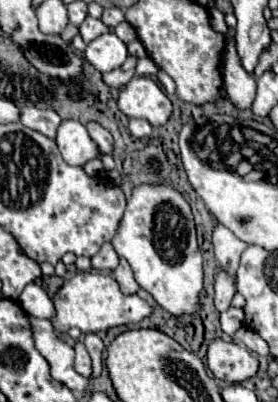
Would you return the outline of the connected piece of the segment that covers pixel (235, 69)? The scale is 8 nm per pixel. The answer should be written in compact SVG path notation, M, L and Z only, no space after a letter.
M228 28L228 46L224 52L224 84L228 98L238 108L250 108L254 96L256 96L256 78L254 74L246 72L242 68L240 56L236 52L236 40L234 40L234 28Z

